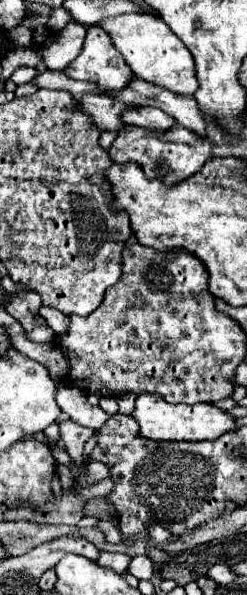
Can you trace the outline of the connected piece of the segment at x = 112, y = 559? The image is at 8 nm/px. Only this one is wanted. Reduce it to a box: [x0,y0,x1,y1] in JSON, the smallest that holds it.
[99,553,131,573]

